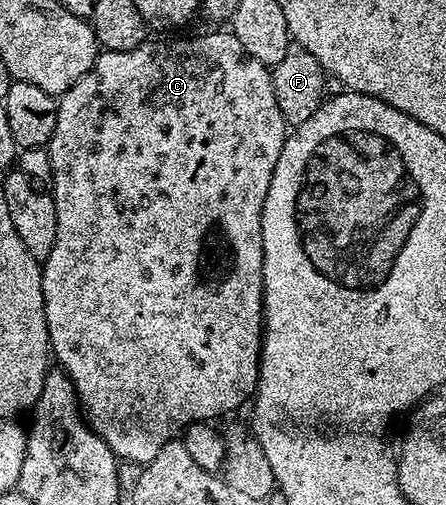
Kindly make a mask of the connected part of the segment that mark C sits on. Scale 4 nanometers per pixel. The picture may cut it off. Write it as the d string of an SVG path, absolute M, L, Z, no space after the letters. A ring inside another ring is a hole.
M213 28L213 31L211 31L211 32L210 32L210 34L197 34L197 35L195 35L195 36L194 36L194 38L173 38L173 39L171 39L171 40L170 40L170 42L153 42L153 40L147 40L147 41L146 41L146 42L144 42L144 43L143 43L143 44L142 44L142 45L141 45L141 46L140 46L140 47L139 47L139 48L131 48L131 49L130 49L130 50L128 50L128 51L127 51L127 52L115 52L115 51L114 51L114 50L101 50L101 51L100 51L100 53L98 53L98 56L97 56L97 59L96 59L96 60L95 60L95 64L94 64L94 65L93 65L93 67L91 67L91 69L89 69L89 71L88 71L88 72L86 72L86 74L84 74L84 76L83 76L83 77L81 77L81 79L79 79L79 81L78 81L78 82L77 82L77 83L76 83L76 84L74 84L74 85L73 85L73 87L71 87L71 88L70 88L70 90L68 90L68 92L66 92L66 94L63 94L63 95L60 95L60 98L59 98L59 101L58 101L58 103L57 103L57 119L56 119L56 120L55 120L55 132L54 132L54 133L53 133L53 135L52 135L52 136L51 136L51 140L50 140L50 141L49 141L49 145L48 145L48 147L47 147L47 149L48 149L48 151L49 151L49 155L50 155L50 156L51 156L51 172L52 172L52 173L53 173L53 185L52 185L52 187L51 187L51 193L52 193L52 195L53 195L53 203L54 203L54 204L55 204L55 216L56 216L56 217L57 217L57 227L56 227L56 228L55 228L55 248L51 248L51 256L47 256L47 257L46 257L46 258L45 258L45 260L44 260L44 263L43 263L43 265L42 265L42 267L41 267L41 279L42 279L42 280L43 280L43 304L44 304L44 305L45 305L45 315L46 315L46 316L47 316L47 332L48 332L48 333L49 333L49 349L50 349L50 351L51 351L51 354L52 354L52 357L53 357L53 358L54 358L54 359L55 359L55 362L56 362L56 365L57 365L57 366L58 366L58 367L60 367L60 369L62 369L62 370L64 370L64 371L65 371L65 373L66 373L66 374L68 374L68 376L69 376L69 378L70 378L70 380L71 380L71 381L73 381L73 386L74 386L74 387L75 387L75 388L76 388L76 390L77 390L77 397L78 397L78 399L79 399L79 401L80 401L80 403L81 403L81 405L82 405L82 407L83 407L83 410L84 410L84 413L85 413L85 414L86 414L86 415L87 415L87 421L88 421L88 423L89 423L89 425L90 425L90 426L92 426L92 428L93 428L93 430L94 430L94 432L95 432L95 433L97 433L97 435L99 435L99 437L100 437L100 438L103 438L103 439L105 439L105 443L107 443L107 445L109 445L109 447L110 447L110 448L111 448L111 452L112 452L112 453L113 453L113 454L116 454L116 455L117 455L117 457L118 457L118 459L121 459L121 460L122 460L122 459L125 459L125 460L127 460L127 461L133 461L133 462L137 462L137 463L142 463L142 464L144 464L144 463L146 463L146 462L149 462L149 461L150 461L150 460L152 460L152 459L153 459L153 457L154 457L154 456L155 456L155 452L159 452L159 448L163 448L163 444L167 444L167 443L168 443L168 442L170 442L170 441L171 441L171 440L173 440L173 439L176 439L176 438L177 438L177 437L178 437L178 435L180 435L180 434L181 434L181 433L182 433L182 432L184 432L184 431L185 431L185 429L187 429L187 427L188 427L188 426L190 426L190 425L191 425L191 423L193 423L193 422L209 422L209 421L210 421L210 420L217 420L217 419L213 419L213 418L217 418L217 417L219 417L219 416L220 416L220 414L229 414L229 413L231 413L231 412L232 412L232 410L233 410L233 409L235 409L235 408L236 408L236 406L241 406L241 405L243 405L243 404L244 404L244 402L245 402L245 401L246 401L246 402L245 402L245 405L246 405L246 403L248 403L248 402L249 402L249 401L250 401L250 399L252 399L252 398L253 398L253 397L254 397L254 395L256 395L256 392L257 392L257 377L258 377L258 376L259 376L259 368L260 368L260 367L261 367L261 336L262 336L262 333L263 333L263 315L264 315L264 313L265 313L265 301L264 301L264 300L263 300L263 232L262 232L262 231L261 231L261 217L262 217L262 216L263 216L263 200L267 200L267 188L271 188L271 172L275 172L275 163L277 163L277 161L278 161L278 160L279 160L279 152L283 152L283 144L284 144L284 143L285 143L285 140L286 140L286 137L287 137L287 127L286 127L286 124L285 124L285 121L284 121L284 120L283 120L283 112L279 112L279 104L275 104L275 88L274 88L274 87L273 87L273 76L272 76L272 73L271 73L271 70L270 70L270 67L267 67L267 66L265 66L265 65L264 65L264 64L263 64L263 63L261 63L261 62L260 62L260 61L259 61L259 60L255 60L255 56L251 56L251 55L250 55L250 54L249 54L249 53L248 53L248 52L247 52L247 48L243 48L243 44L239 44L239 40L238 40L238 39L237 39L237 38L236 38L236 37L235 37L235 36L234 36L234 35L233 35L233 34L232 34L232 32L230 32L230 31L229 31L229 30L228 30L228 29L225 29L225 30L221 30L221 29L225 29L225 28Z

